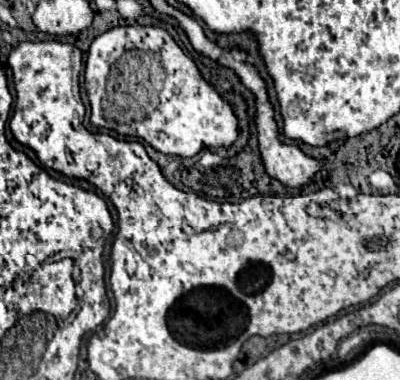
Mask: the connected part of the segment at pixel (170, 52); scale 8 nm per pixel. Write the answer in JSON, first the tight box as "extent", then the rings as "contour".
{"extent":[84,26,238,158],"contour":[[[116,26],[94,38],[86,58],[84,90],[90,100],[90,124],[96,128],[116,130],[122,136],[148,142],[162,154],[190,158],[202,148],[230,146],[238,138],[238,120],[228,102],[202,80],[196,64],[180,50],[172,36],[154,26]]]}

